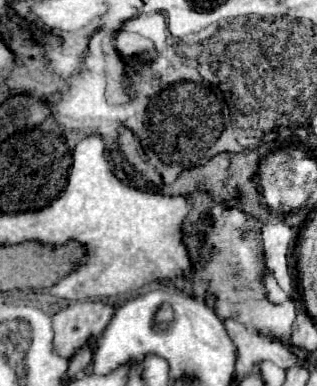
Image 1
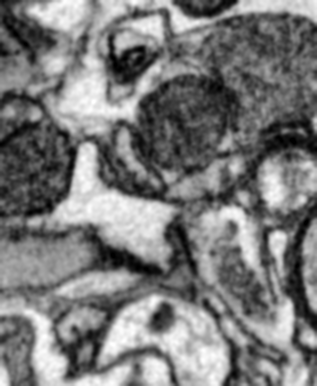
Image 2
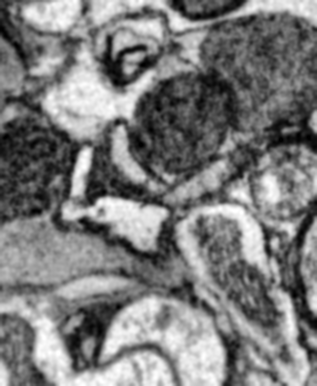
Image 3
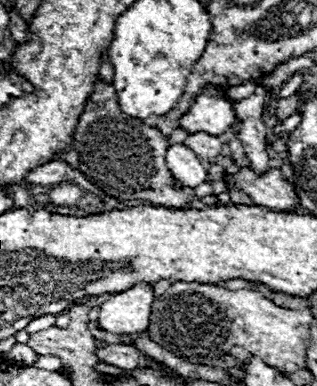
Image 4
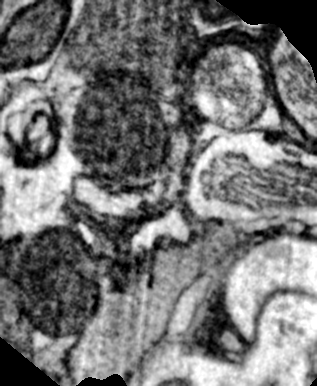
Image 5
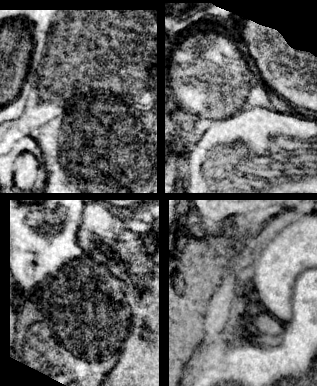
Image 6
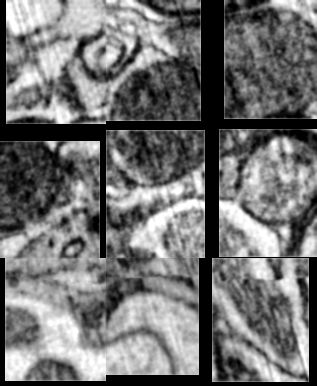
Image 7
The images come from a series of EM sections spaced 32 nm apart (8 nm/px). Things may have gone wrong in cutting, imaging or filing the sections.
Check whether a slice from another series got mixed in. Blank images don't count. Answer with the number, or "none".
4

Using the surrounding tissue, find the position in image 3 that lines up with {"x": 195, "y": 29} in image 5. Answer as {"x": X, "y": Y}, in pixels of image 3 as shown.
{"x": 308, "y": 117}

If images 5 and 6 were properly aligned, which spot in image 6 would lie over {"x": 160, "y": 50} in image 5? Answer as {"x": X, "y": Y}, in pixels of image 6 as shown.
{"x": 128, "y": 62}

